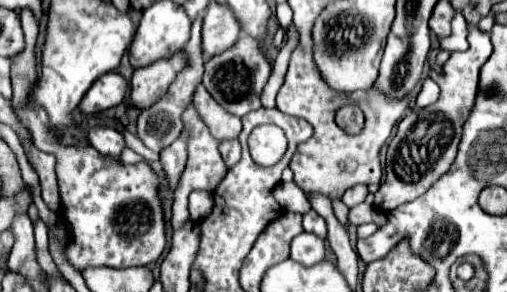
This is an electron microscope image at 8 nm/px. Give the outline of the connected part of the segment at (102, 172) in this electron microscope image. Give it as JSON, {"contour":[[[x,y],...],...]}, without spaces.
{"contour":[[[30,97],[28,103],[18,111],[20,117],[24,119],[26,127],[32,131],[34,145],[40,151],[50,151],[56,155],[58,165],[58,185],[60,185],[60,197],[62,197],[62,211],[66,217],[66,223],[72,229],[72,245],[66,247],[66,255],[70,263],[84,271],[90,265],[106,265],[106,267],[134,267],[134,265],[148,265],[156,261],[164,247],[166,247],[166,235],[164,235],[164,213],[158,201],[158,175],[150,169],[148,163],[136,163],[136,165],[120,165],[120,163],[110,163],[104,161],[96,149],[90,145],[86,147],[66,147],[62,145],[50,131],[48,131],[48,117],[42,109],[32,109],[30,107]]]}

